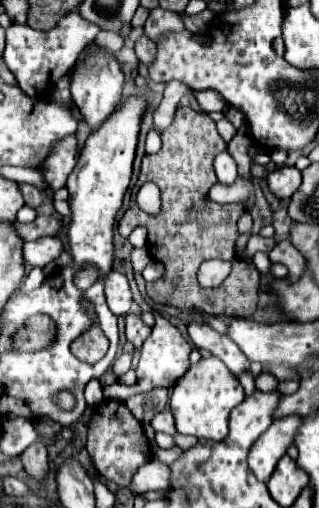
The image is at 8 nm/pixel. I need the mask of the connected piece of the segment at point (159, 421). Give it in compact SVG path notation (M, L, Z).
M166 407L162 413L158 413L158 415L150 421L150 425L154 427L154 431L164 431L164 433L170 433L170 435L174 435L174 433L176 433L174 417L172 417L170 407Z

